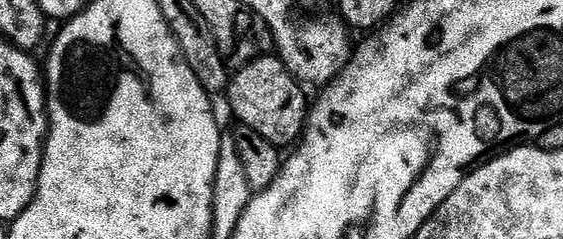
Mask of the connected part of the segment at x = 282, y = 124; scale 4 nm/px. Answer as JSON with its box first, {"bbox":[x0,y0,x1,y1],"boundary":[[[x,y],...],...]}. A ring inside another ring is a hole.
{"bbox":[227,57,307,149],"boundary":[[[262,57],[240,68],[240,70],[230,78],[227,88],[227,100],[229,99],[229,107],[233,110],[234,117],[238,119],[236,122],[240,124],[240,126],[259,133],[259,137],[271,141],[278,149],[289,149],[300,140],[307,122],[307,103],[305,107],[304,93],[306,94],[302,84],[298,83],[297,80],[289,74],[289,70],[287,70],[280,58]]]}

